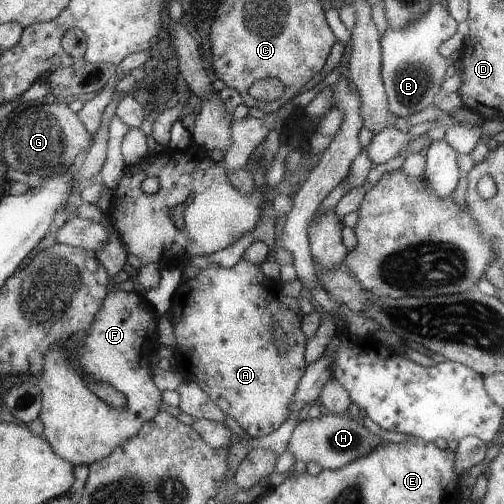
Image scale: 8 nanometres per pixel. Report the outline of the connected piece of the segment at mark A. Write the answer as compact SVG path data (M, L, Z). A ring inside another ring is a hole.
M239 259L229 269L215 263L188 280L183 280L174 290L173 304L167 317L174 330L176 346L172 353L176 359L173 372L179 373L183 381L197 383L213 404L223 414L231 417L231 425L237 432L256 438L269 434L283 423L288 414L288 404L297 386L298 378L304 376L306 362L304 350L307 340L299 329L302 313L297 297L287 298L281 282L267 278L259 265L251 265ZM273 320L281 326L288 346L287 354L281 358L271 340L270 326Z

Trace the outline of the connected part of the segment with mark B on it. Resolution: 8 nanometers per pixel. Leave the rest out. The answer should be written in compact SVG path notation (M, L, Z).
M433 1L420 17L413 19L408 25L400 26L400 29L388 27L379 37L380 75L386 92L386 105L390 113L406 118L429 106L433 102L433 98L439 95L441 83L446 79L445 70L447 70L449 60L440 55L438 48L441 42L451 38L456 33L457 23L439 1Z

